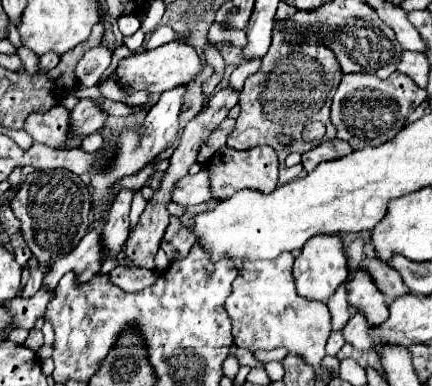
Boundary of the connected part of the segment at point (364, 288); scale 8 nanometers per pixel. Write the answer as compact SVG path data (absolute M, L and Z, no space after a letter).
M357 268L347 288L349 288L349 306L357 308L359 312L365 312L369 324L381 324L381 320L387 320L389 310L385 296L377 290L373 280L361 268Z

